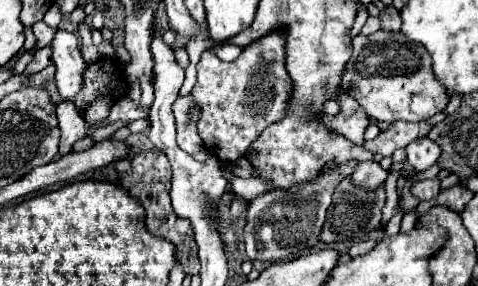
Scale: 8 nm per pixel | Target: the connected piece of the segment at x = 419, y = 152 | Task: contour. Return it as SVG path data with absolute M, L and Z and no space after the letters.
M418 138L406 148L408 152L408 166L412 166L416 172L428 170L434 160L440 156L440 148L430 138Z

